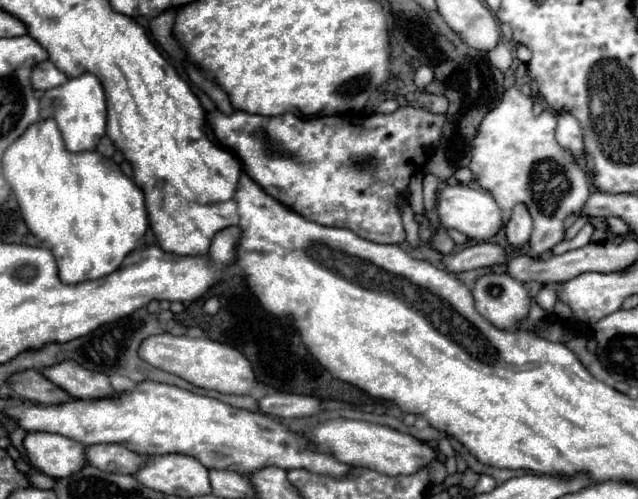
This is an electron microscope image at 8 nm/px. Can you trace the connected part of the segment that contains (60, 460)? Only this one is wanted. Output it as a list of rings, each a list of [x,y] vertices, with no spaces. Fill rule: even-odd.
[[[30,431],[24,437],[24,449],[30,465],[50,477],[72,475],[88,463],[84,455],[86,447],[64,435]]]

